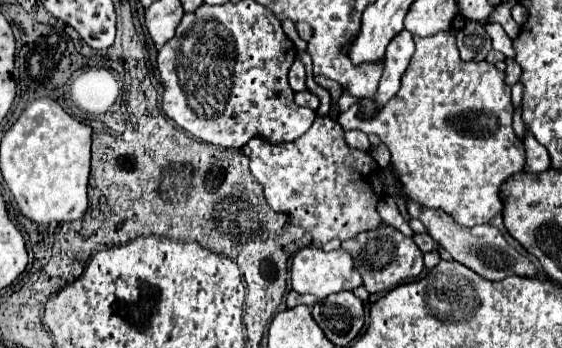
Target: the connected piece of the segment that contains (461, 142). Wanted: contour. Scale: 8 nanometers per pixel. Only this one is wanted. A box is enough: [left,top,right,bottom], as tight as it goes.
[337,31,525,229]

